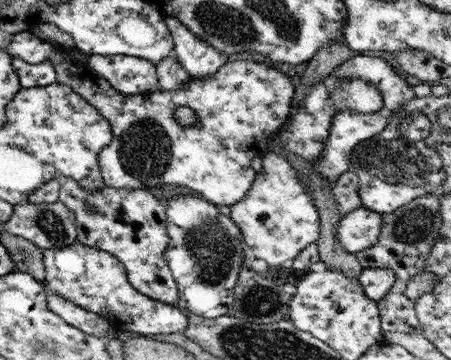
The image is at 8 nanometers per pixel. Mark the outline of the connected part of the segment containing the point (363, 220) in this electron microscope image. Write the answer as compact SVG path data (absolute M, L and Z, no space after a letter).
M360 206L339 220L336 242L351 253L372 247L380 237L382 215Z

